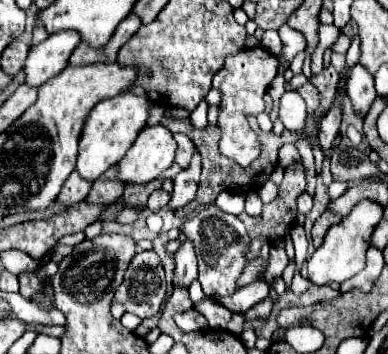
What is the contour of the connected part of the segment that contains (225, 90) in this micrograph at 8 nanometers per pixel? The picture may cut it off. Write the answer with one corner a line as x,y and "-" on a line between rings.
255,47
255,49
245,49
239,51
237,55
229,55
223,63
223,69
215,73
213,77
213,87
221,91
221,103
219,103
219,127
223,131
219,147
221,153
235,159
239,165
247,167
251,161
259,155
261,143
257,135
250,128
247,115
259,115
265,111
263,95
277,75
277,59
269,51

